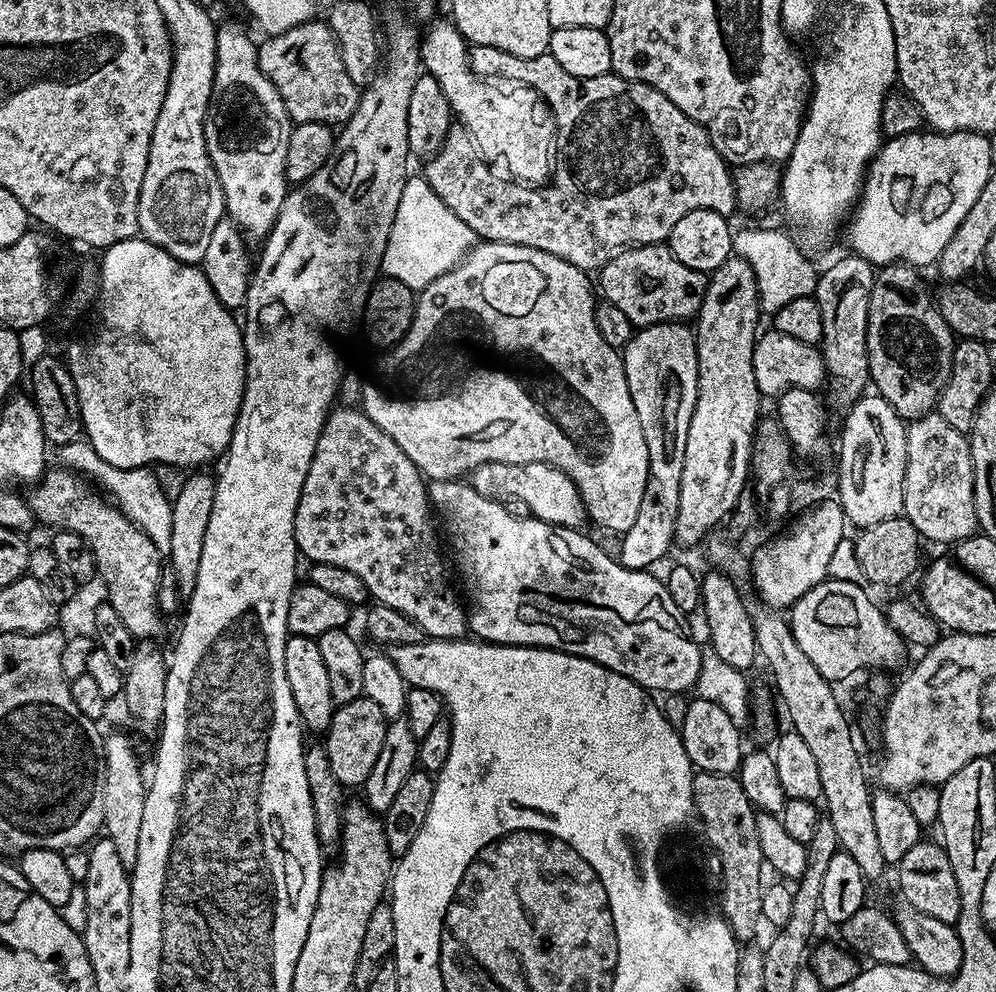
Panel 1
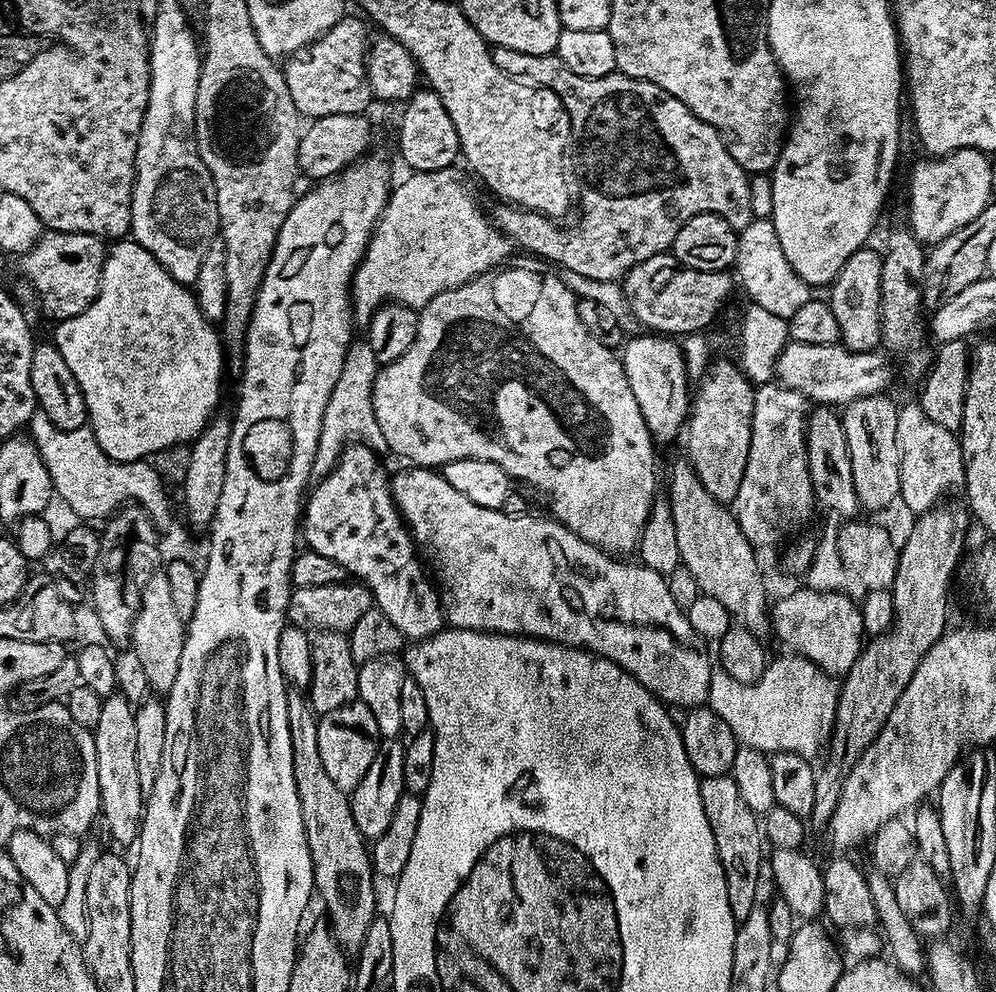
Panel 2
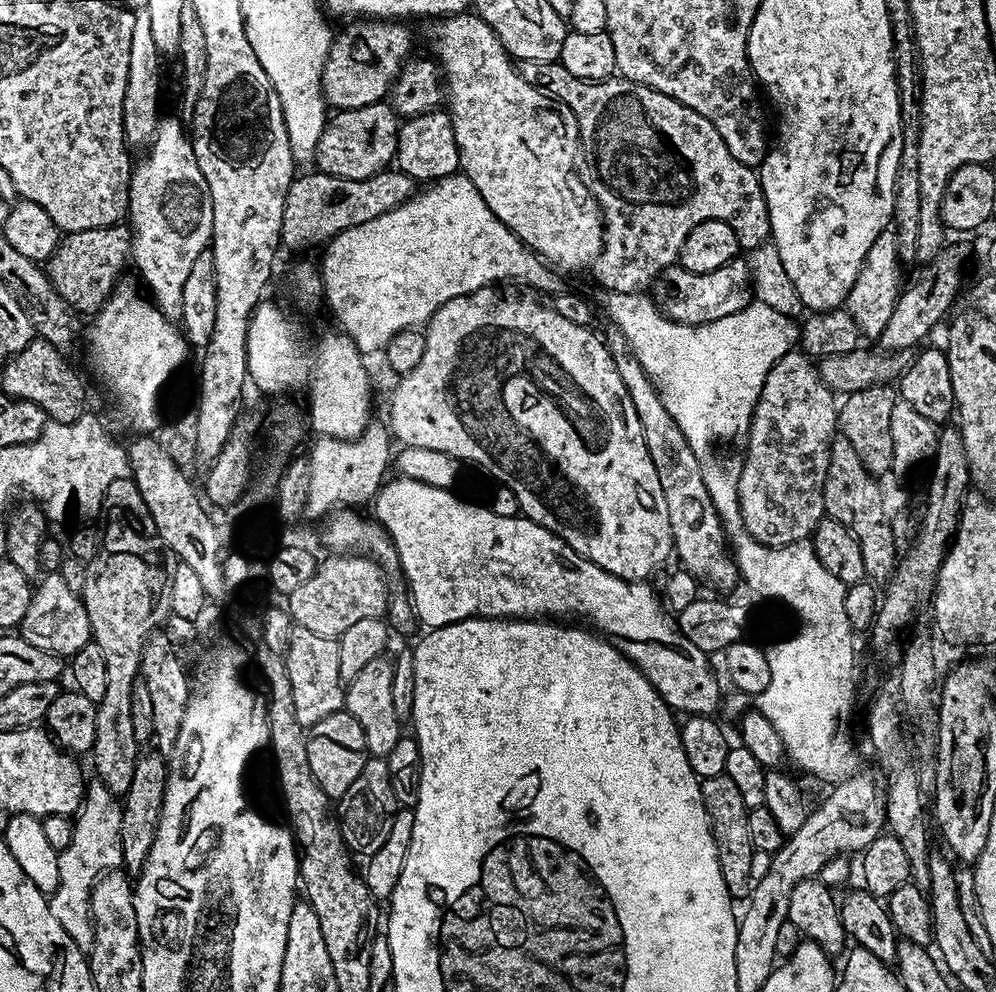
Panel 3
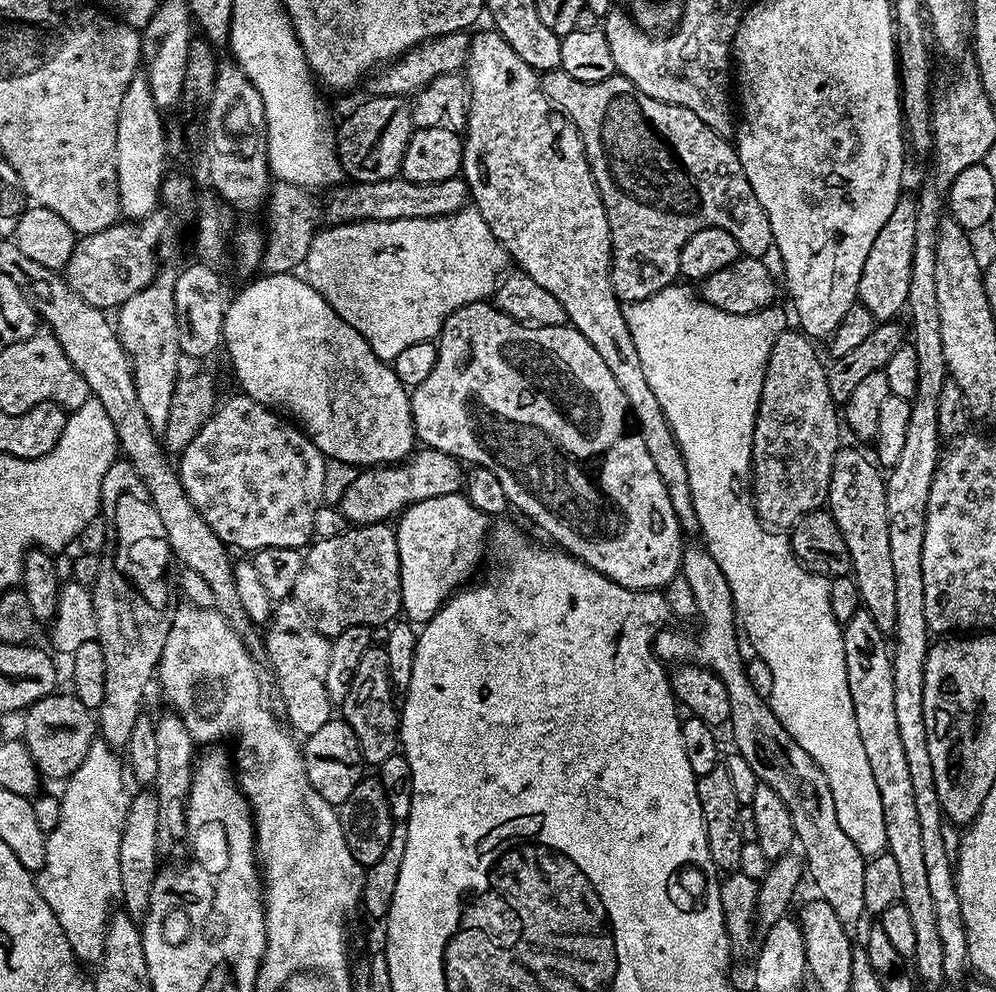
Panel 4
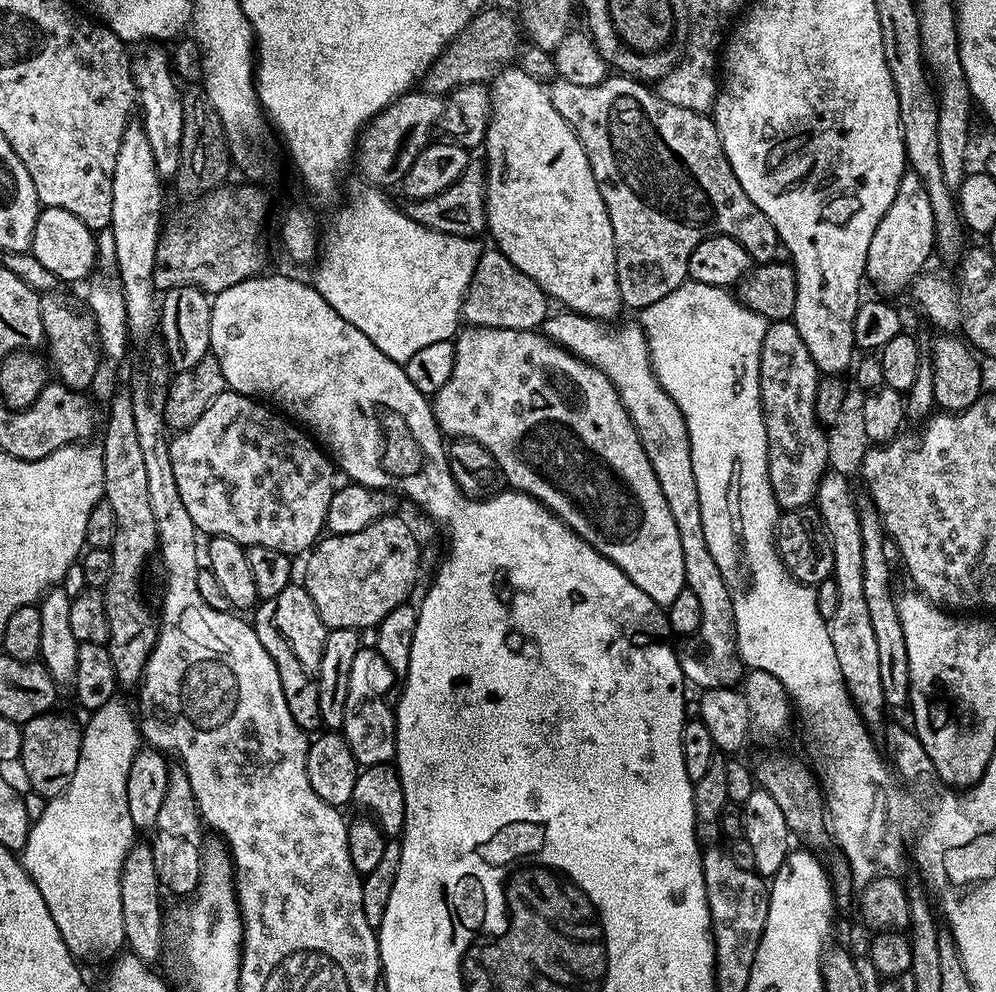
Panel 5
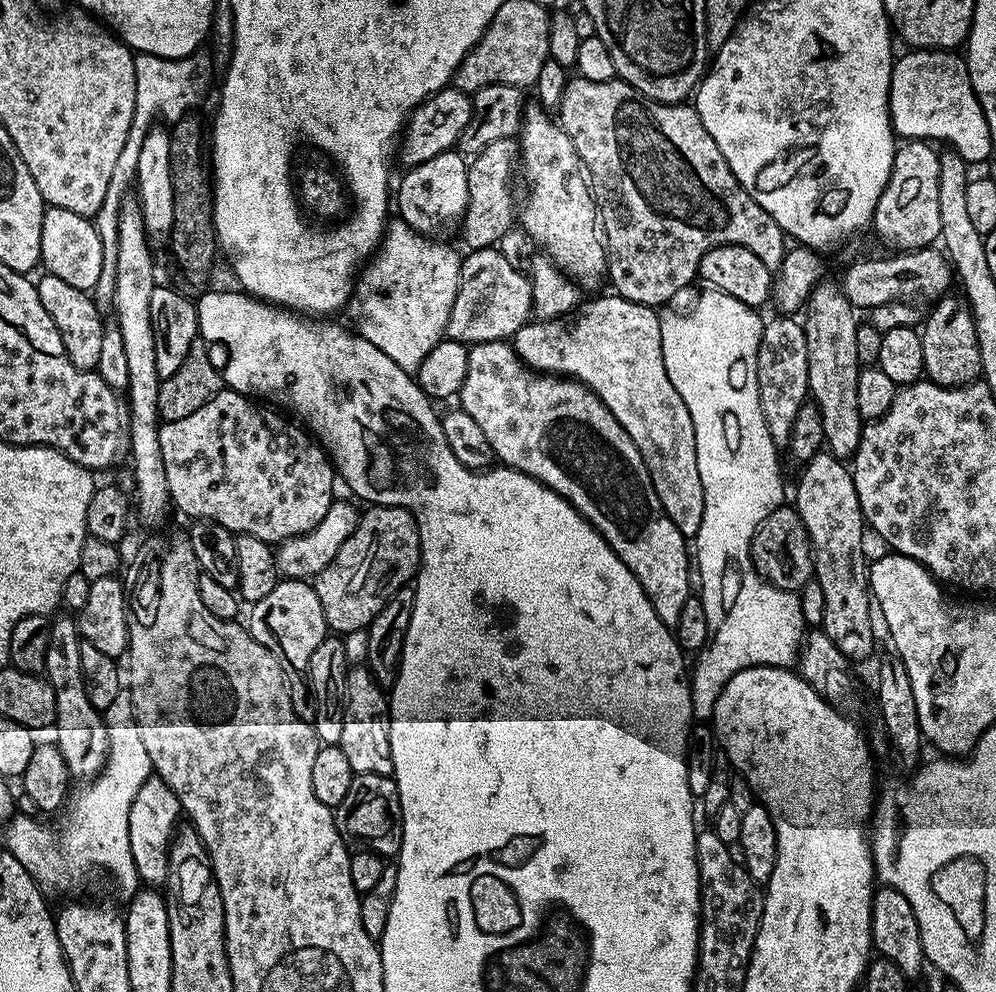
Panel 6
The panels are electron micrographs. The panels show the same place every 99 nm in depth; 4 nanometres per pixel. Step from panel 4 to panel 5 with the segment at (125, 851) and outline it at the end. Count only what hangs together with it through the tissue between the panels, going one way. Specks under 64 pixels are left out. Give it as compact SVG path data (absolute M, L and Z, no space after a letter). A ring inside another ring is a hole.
M133 843L122 868L122 926L127 951L147 962L156 962L164 948L164 908L160 905L162 881L151 843Z

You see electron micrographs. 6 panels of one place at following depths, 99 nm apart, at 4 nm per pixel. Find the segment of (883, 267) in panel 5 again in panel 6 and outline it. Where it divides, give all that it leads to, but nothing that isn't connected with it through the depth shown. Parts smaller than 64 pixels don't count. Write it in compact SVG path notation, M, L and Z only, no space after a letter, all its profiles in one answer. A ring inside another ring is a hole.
M909 140L896 150L888 185L878 198L871 227L884 244L896 252L915 252L917 248L935 245L940 238L942 221L938 218L938 162L940 152L931 143Z

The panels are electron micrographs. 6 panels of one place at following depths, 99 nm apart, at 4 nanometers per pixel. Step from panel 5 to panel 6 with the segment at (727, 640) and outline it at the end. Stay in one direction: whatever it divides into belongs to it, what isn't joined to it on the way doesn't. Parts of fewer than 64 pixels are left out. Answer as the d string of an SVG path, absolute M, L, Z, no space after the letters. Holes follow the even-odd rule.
M615 294L600 296L597 300L585 299L579 308L576 308L567 316L560 316L557 320L539 320L537 322L529 322L522 325L521 328L512 335L510 343L512 349L518 354L520 361L523 364L527 364L533 372L578 380L581 384L588 387L588 389L607 406L610 410L610 414L614 414L614 418L618 418L622 430L626 430L626 434L630 434L634 446L638 446L638 454L642 454L644 465L648 471L648 477L652 483L652 489L658 498L658 502L662 506L662 510L666 514L666 518L670 518L670 522L674 522L674 526L678 526L678 530L684 537L696 537L698 530L702 526L702 510L706 506L706 498L702 494L702 478L698 478L698 454L696 453L696 439L694 438L694 422L690 418L690 410L686 410L686 402L682 402L678 390L674 390L674 382L670 382L670 378L666 374L666 366L662 358L660 316L658 315L657 309L647 304L630 302L626 298L622 298Z

